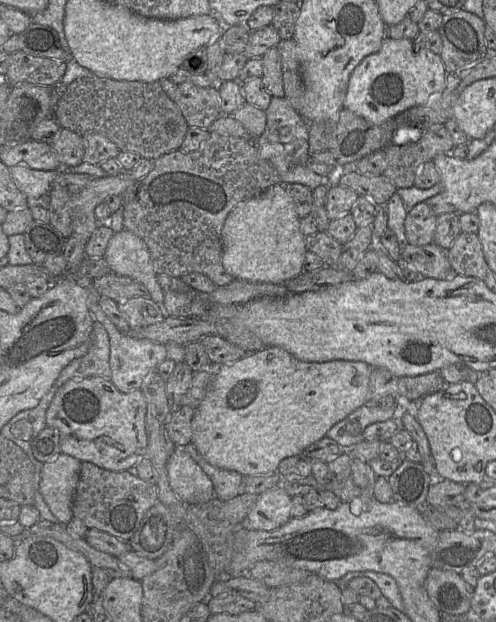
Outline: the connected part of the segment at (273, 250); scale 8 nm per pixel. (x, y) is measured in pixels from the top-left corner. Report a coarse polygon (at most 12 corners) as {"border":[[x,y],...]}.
{"border":[[282,183],[241,202],[221,232],[236,280],[303,273],[300,218]]}

